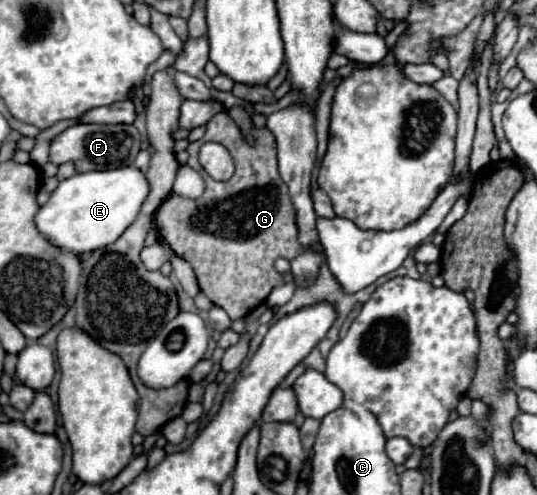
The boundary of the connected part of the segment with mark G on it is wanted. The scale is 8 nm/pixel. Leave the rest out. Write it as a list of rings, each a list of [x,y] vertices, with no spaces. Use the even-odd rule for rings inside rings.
[[[219,112],[207,122],[205,136],[191,142],[187,152],[187,166],[201,172],[205,180],[205,194],[197,200],[171,194],[157,208],[155,226],[173,252],[193,266],[201,292],[215,306],[221,306],[231,320],[239,320],[263,304],[275,286],[283,284],[281,274],[273,268],[273,260],[277,256],[297,258],[303,252],[297,214],[291,204],[287,184],[281,180],[277,170],[275,138],[267,128],[255,130],[255,146],[249,146],[243,142],[239,128],[229,114]],[[205,142],[223,144],[231,152],[235,174],[227,182],[213,180],[197,162],[197,152]]]

